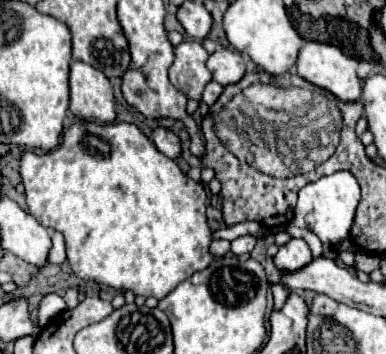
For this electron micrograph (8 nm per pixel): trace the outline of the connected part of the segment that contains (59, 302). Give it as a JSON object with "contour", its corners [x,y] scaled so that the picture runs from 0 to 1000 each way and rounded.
{"contour":[[[127,831],[127,842],[111,842],[111,853],[101,864],[101,921],[111,927],[137,893],[158,887],[168,870],[174,870],[168,847],[148,831]]]}

